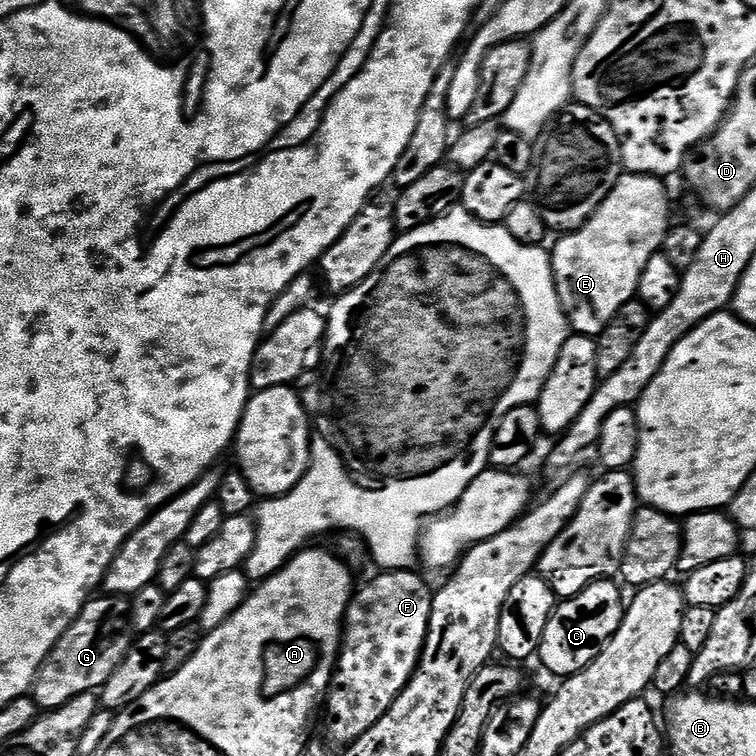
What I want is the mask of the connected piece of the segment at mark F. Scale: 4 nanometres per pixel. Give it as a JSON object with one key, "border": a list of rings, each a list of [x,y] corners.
{"border":[[[384,570],[376,576],[364,589],[353,595],[348,604],[348,615],[344,618],[344,634],[340,659],[336,662],[336,669],[332,671],[332,684],[328,687],[326,708],[328,704],[328,736],[339,746],[352,744],[402,694],[404,687],[420,665],[420,655],[428,637],[430,614],[432,613],[433,589],[428,589],[428,584],[419,576],[416,570]]]}

